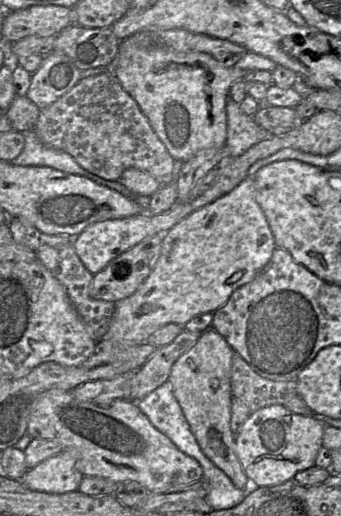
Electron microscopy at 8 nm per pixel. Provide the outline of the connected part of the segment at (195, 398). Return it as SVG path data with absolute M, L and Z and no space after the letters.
M210 327L176 360L168 381L203 453L231 479L237 488L249 494L257 486L250 482L243 470L235 451L235 434L230 428L232 358L232 348Z

